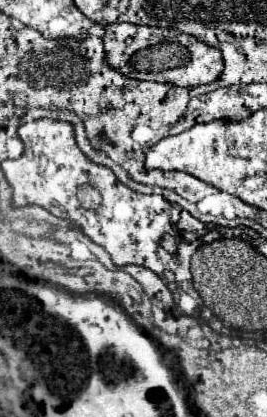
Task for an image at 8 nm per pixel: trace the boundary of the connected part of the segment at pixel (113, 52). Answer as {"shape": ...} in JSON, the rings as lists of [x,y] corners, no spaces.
{"shape":[[[107,25],[105,27],[105,63],[125,75],[127,79],[175,83],[179,87],[195,87],[215,81],[223,71],[223,57],[219,49],[205,45],[203,41],[175,31],[145,25]]]}

